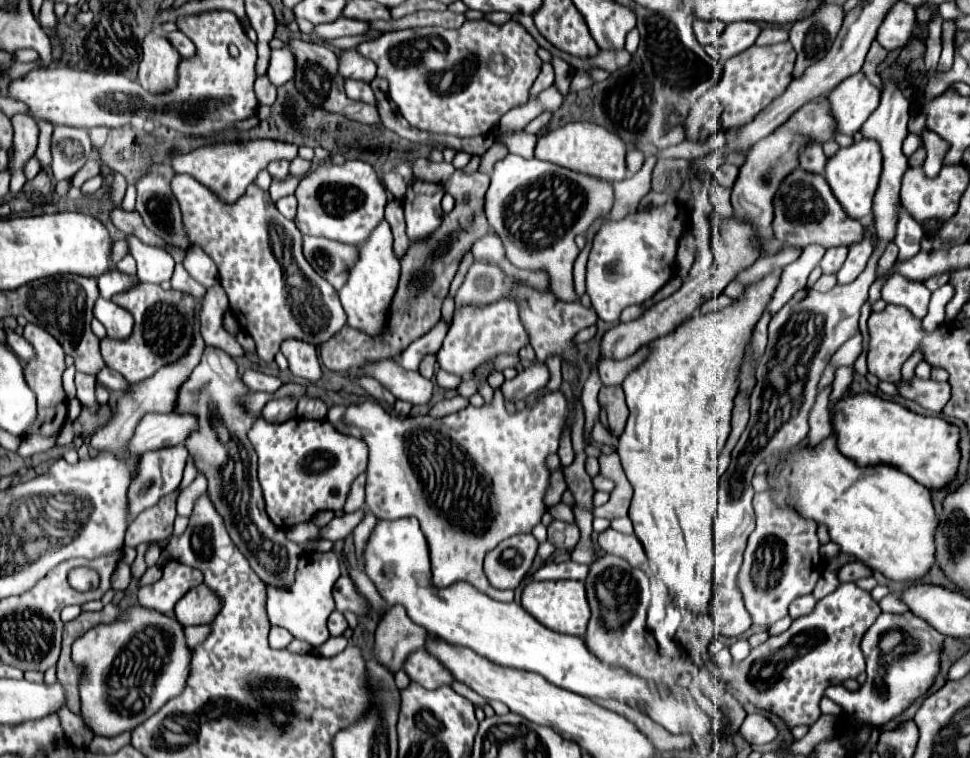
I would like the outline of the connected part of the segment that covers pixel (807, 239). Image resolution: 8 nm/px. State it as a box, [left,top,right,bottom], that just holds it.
[772,168,862,248]

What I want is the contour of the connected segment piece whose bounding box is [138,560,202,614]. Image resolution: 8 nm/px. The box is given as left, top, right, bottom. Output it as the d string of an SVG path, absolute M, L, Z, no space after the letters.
M170 560L164 568L162 578L152 586L142 586L138 590L140 606L150 606L158 612L172 612L176 602L192 588L202 584L202 572L188 568L178 560Z

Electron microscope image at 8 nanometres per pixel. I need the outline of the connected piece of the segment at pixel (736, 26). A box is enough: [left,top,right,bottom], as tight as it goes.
[718,22,760,60]

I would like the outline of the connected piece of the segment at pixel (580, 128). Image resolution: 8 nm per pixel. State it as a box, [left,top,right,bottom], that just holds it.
[536,122,628,182]

